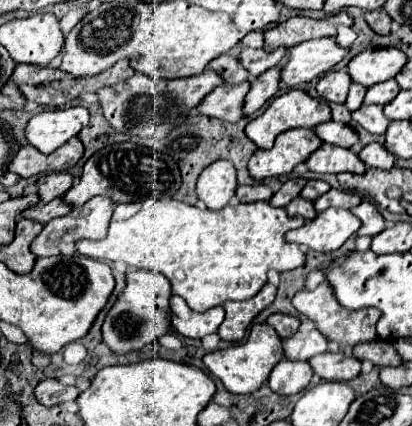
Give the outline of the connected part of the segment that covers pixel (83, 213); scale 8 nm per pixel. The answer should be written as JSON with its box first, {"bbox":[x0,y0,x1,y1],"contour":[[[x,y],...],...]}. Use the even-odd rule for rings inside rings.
{"bbox":[30,197,114,257],"contour":[[[92,197],[88,203],[84,203],[80,207],[72,207],[72,211],[68,215],[46,223],[42,233],[34,239],[30,249],[36,257],[48,257],[48,255],[60,255],[60,249],[58,249],[60,243],[76,243],[80,239],[102,241],[108,233],[108,223],[110,223],[112,211],[114,211],[114,203],[110,197]]]}

